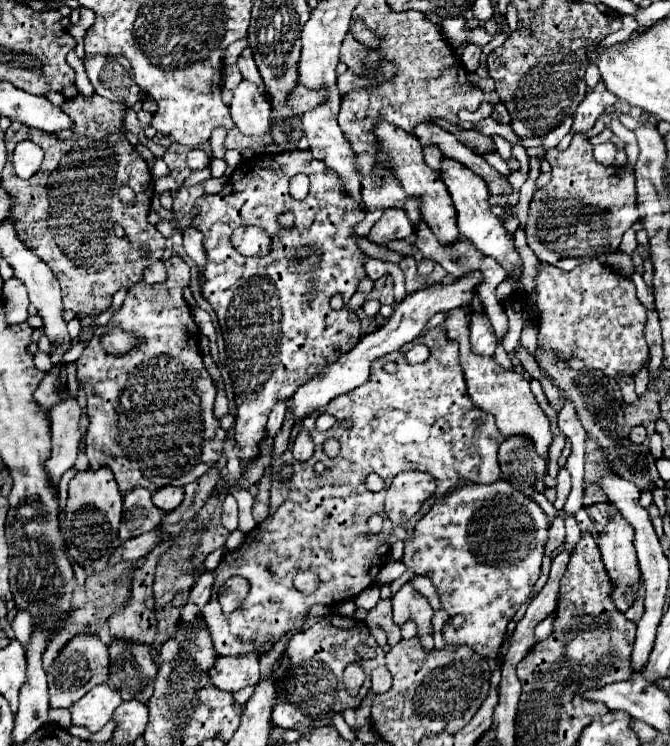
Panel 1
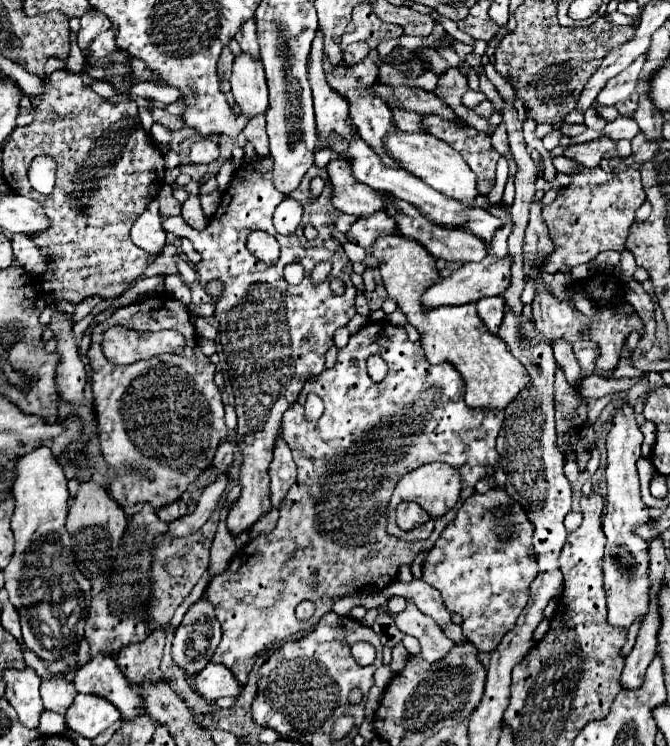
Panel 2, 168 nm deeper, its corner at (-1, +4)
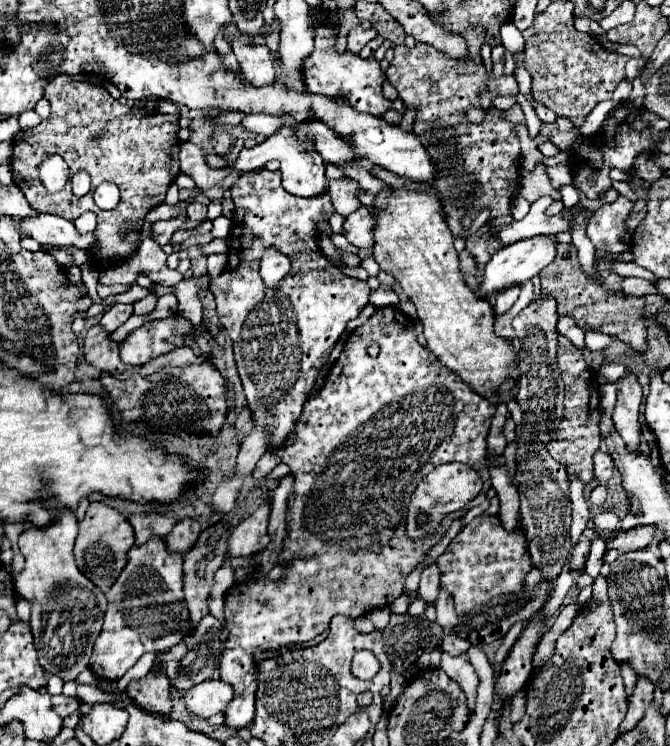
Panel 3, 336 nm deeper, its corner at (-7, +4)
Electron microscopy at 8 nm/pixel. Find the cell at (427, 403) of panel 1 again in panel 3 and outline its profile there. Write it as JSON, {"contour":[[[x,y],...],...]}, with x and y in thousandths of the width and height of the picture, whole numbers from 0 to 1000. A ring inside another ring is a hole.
{"contour":[[[593,410],[563,413],[560,421],[542,437],[536,437],[530,445],[524,445],[506,483],[494,491],[482,520],[476,523],[473,531],[467,531],[455,539],[452,555],[440,571],[440,592],[431,595],[419,611],[419,617],[434,627],[440,641],[461,641],[464,649],[458,649],[458,654],[455,654],[455,649],[446,646],[437,654],[437,662],[431,668],[431,713],[428,713],[431,718],[425,721],[422,740],[416,743],[416,756],[401,767],[399,775],[378,772],[378,780],[354,783],[351,786],[354,796],[339,796],[339,802],[336,802],[336,828],[339,828],[339,839],[342,839],[345,853],[339,858],[339,866],[336,866],[333,882],[330,882],[330,912],[345,917],[351,925],[348,938],[336,949],[336,973],[351,976],[351,979],[369,976],[369,973],[375,973],[375,968],[381,962],[381,925],[384,925],[384,912],[381,912],[384,901],[381,901],[381,890],[378,890],[378,871],[381,869],[401,871],[401,869],[413,869],[413,866],[434,863],[434,861],[467,858],[470,853],[476,853],[479,847],[485,847],[491,842],[491,834],[500,823],[536,828],[536,826],[551,823],[554,815],[560,818],[560,815],[581,812],[590,802],[596,802],[601,796],[604,775],[610,772],[613,764],[622,761],[622,756],[628,756],[634,751],[634,748],[622,748],[622,735],[601,735],[601,697],[607,692],[607,676],[613,670],[613,662],[631,638],[637,638],[649,625],[667,622],[667,619],[691,619],[691,622],[700,622],[703,627],[709,627],[721,641],[721,662],[724,662],[733,651],[730,627],[727,627],[727,582],[733,574],[736,555],[739,555],[739,544],[730,536],[724,536],[721,531],[706,525],[679,499],[673,499],[661,488],[649,485],[649,477],[643,472],[637,472],[622,458],[622,445],[619,445],[616,429],[607,426]],[[554,458],[563,458],[569,466],[563,480],[554,480],[548,475],[548,464]]]}

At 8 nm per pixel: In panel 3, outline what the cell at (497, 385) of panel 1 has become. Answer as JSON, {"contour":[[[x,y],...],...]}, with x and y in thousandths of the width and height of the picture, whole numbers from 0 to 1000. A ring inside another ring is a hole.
{"contour":[[[578,252],[566,257],[554,282],[563,284],[560,306],[557,306],[557,343],[563,354],[581,365],[601,391],[616,402],[622,410],[625,429],[631,434],[631,448],[637,453],[640,469],[655,477],[655,485],[685,501],[715,531],[733,534],[742,528],[742,520],[760,509],[760,501],[769,496],[769,475],[766,464],[754,456],[739,450],[736,432],[739,421],[724,399],[715,399],[691,375],[685,362],[685,346],[676,332],[676,316],[667,306],[667,298],[658,287],[658,273],[649,263],[637,260],[634,255],[610,255],[610,252]]]}

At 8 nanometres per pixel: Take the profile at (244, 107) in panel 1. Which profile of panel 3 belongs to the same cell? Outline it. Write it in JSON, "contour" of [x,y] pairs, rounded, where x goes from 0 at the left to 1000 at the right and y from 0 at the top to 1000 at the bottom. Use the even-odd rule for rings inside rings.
{"contour":[[[357,46],[354,51],[342,54],[348,72],[354,75],[354,83],[360,88],[360,99],[372,113],[393,115],[404,113],[413,105],[413,88],[410,78],[396,62],[375,59],[378,48]]]}

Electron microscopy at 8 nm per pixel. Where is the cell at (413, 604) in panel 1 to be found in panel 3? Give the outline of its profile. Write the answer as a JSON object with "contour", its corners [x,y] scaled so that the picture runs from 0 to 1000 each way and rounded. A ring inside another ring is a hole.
{"contour":[[[658,874],[658,898],[685,917],[685,922],[694,928],[697,933],[697,946],[700,954],[706,957],[709,949],[709,936],[712,936],[712,920],[715,920],[715,906],[709,901],[709,895],[703,893],[703,887],[697,885],[697,879],[667,879],[664,874]]]}

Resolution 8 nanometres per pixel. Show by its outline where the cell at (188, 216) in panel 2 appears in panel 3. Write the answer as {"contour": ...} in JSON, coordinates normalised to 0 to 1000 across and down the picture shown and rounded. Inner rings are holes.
{"contour":[[[288,271],[288,273],[279,279],[279,290],[282,290],[285,295],[303,298],[303,295],[309,295],[309,276],[306,276],[306,273],[297,273],[297,271]]]}

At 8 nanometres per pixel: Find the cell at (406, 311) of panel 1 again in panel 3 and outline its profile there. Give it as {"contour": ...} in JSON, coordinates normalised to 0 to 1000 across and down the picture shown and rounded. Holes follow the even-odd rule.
{"contour":[[[799,316],[793,322],[775,322],[769,327],[754,330],[742,340],[736,340],[730,354],[724,357],[724,370],[721,370],[721,378],[715,381],[712,394],[718,399],[724,399],[727,394],[748,391],[748,389],[754,389],[760,383],[778,383],[781,378],[793,375],[796,370],[801,370],[813,357],[819,357],[828,349],[831,327],[834,327],[834,322],[825,319],[825,316]]]}

